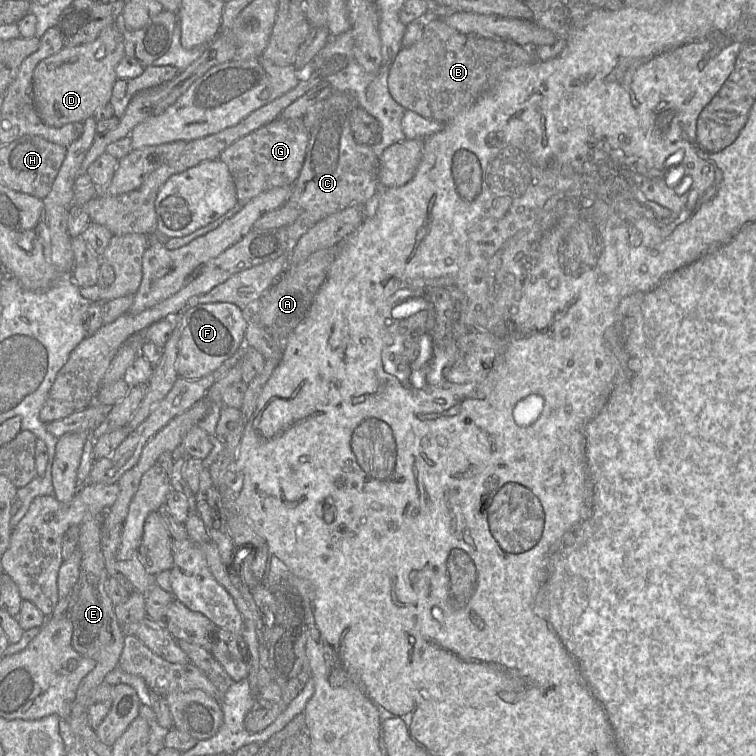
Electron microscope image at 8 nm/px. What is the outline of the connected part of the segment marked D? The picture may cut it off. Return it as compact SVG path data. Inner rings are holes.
M114 24L106 27L93 42L73 47L64 46L56 54L40 61L33 71L32 96L42 122L47 126L59 128L68 123L83 122L93 117L97 109L110 103L113 85L118 79L115 69L124 56L124 37Z

